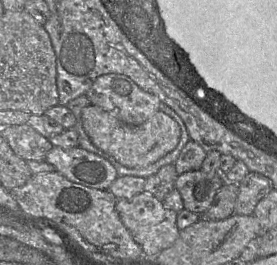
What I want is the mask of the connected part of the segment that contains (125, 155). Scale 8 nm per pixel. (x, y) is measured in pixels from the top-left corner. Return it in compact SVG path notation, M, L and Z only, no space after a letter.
M89 104L82 109L83 127L91 142L128 168L146 167L167 155L177 146L181 130L177 122L162 111L157 111L138 126L123 123L99 106Z

